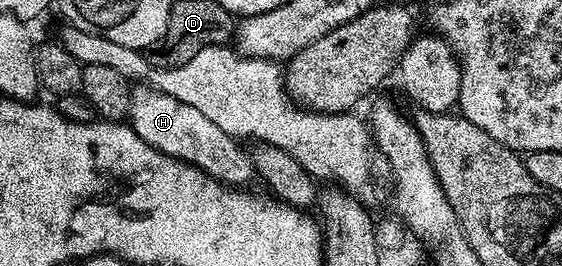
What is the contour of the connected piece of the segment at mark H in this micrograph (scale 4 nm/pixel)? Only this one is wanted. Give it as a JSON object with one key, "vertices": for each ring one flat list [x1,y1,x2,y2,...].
{"vertices":[[147,85,133,86,126,119,134,133,146,141,146,145,155,151,181,159,191,167,202,169,220,183,243,188,254,179,252,161,249,154,240,148,243,146,231,135,222,133,222,129,218,129,218,125,214,125,214,121,209,121,204,114,198,113,198,109,182,105,182,101,176,97,170,97]]}

